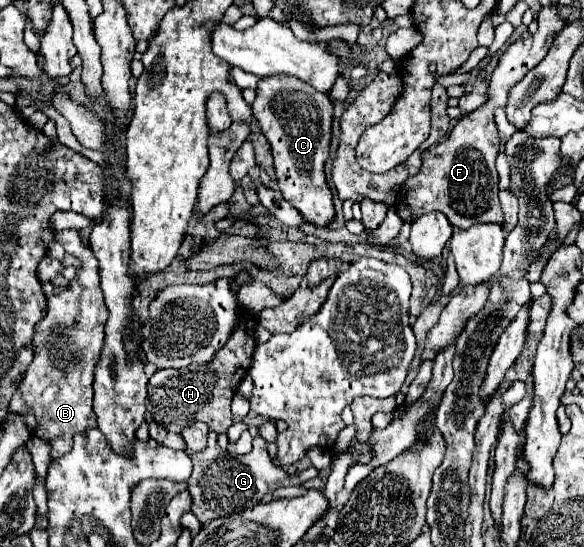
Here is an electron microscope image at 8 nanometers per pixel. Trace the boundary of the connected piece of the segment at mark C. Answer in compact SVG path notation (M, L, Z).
M292 75L260 79L256 101L252 103L252 113L272 147L276 183L282 197L290 201L306 221L318 227L326 227L334 219L332 191L324 173L326 159L330 157L332 111L334 107L328 95L308 87L308 83L300 83L300 79L292 79Z

